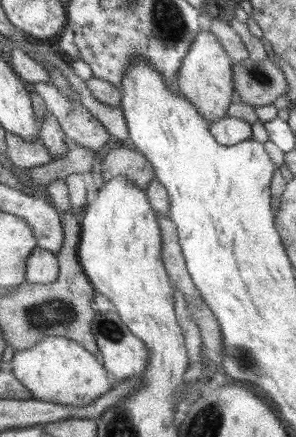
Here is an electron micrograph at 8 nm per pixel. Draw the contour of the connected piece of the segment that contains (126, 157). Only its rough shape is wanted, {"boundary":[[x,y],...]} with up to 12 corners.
{"boundary":[[111,149],[98,169],[104,183],[124,176],[141,190],[156,178],[145,156]]}

